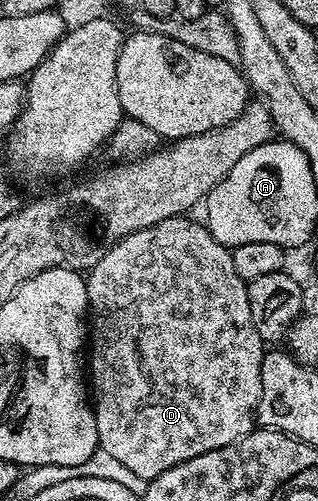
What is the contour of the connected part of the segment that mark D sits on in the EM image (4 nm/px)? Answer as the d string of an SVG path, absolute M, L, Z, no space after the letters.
M185 215L173 216L164 222L152 225L151 228L145 228L139 232L128 234L122 240L114 243L104 254L104 258L100 258L100 262L96 262L96 266L90 269L85 277L86 282L86 302L88 305L88 352L90 348L90 364L88 360L88 384L92 389L92 407L94 417L96 418L96 434L98 435L98 446L104 450L108 450L108 454L112 454L112 458L117 458L123 466L128 466L128 470L132 470L135 474L140 474L140 478L144 478L147 482L155 480L160 474L164 474L164 470L168 470L172 466L176 466L180 462L184 462L188 458L196 458L205 452L211 452L217 448L228 446L232 442L236 442L242 436L255 431L256 413L258 410L258 398L262 389L262 357L264 355L264 341L260 338L260 334L256 334L256 326L252 326L252 314L248 310L248 290L246 289L247 281L240 278L240 274L236 274L236 266L232 266L232 251L225 244L216 242L216 238L212 238L210 229L205 223L194 220L186 220Z

